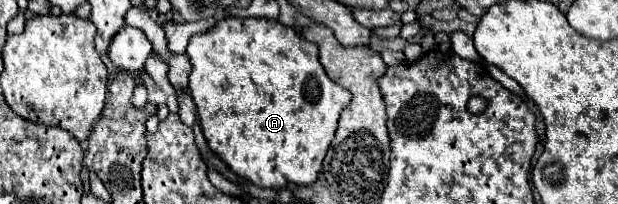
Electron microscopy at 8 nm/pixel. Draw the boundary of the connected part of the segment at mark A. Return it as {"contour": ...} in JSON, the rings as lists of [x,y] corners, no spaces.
{"contour":[[[227,16],[203,34],[195,34],[187,44],[191,60],[189,92],[197,104],[199,124],[215,154],[239,176],[261,188],[283,188],[287,182],[313,184],[321,162],[335,138],[341,110],[351,102],[351,94],[337,86],[323,70],[317,44],[307,42],[295,28],[267,18]]]}

